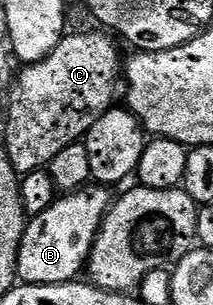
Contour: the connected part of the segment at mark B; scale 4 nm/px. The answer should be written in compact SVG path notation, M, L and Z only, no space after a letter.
M85 185L78 191L57 198L44 215L35 216L25 226L20 256L16 262L19 278L24 283L70 283L88 266L92 246L100 226L114 202L109 188L104 185Z

